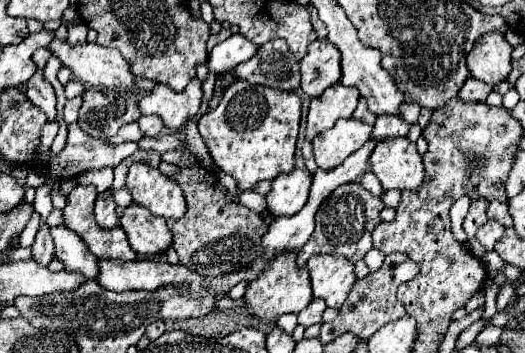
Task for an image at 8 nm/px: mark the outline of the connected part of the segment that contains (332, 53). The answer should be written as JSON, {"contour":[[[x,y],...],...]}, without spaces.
{"contour":[[[315,39],[305,57],[299,63],[301,69],[301,89],[309,97],[317,97],[329,85],[341,79],[341,53],[327,39]]]}

